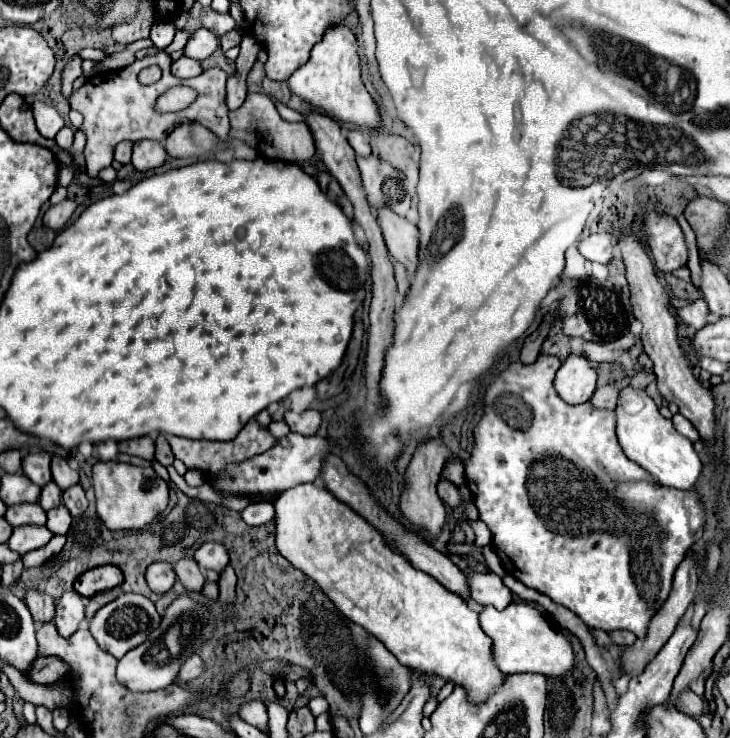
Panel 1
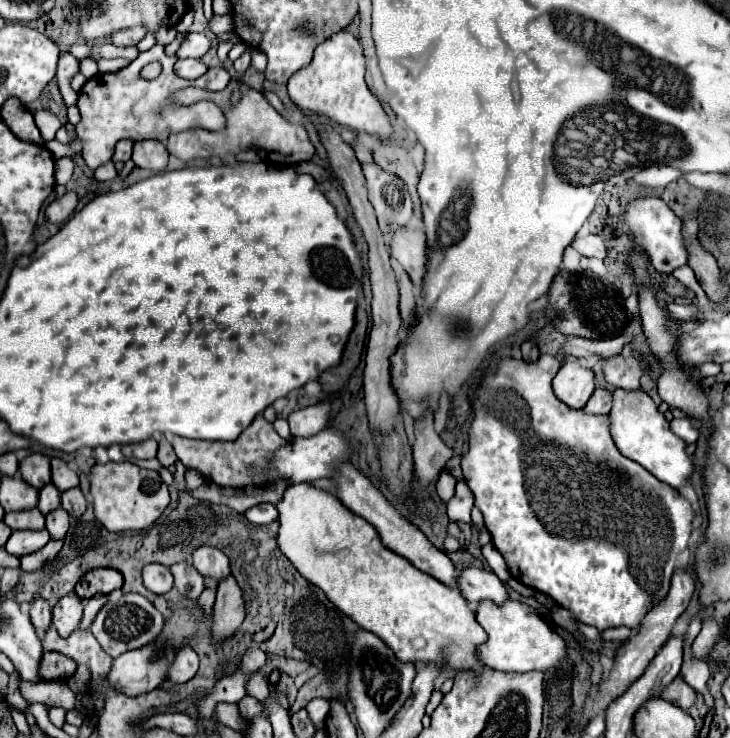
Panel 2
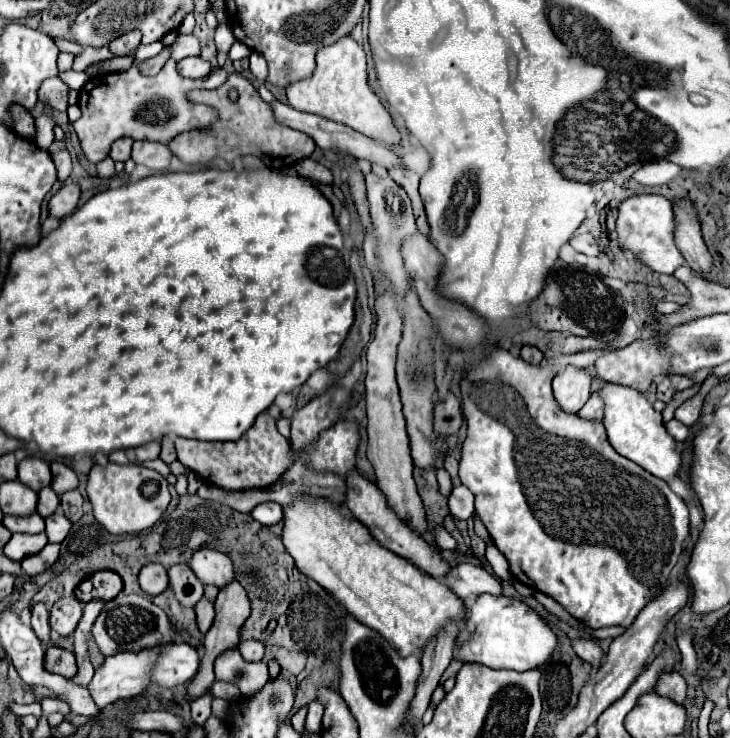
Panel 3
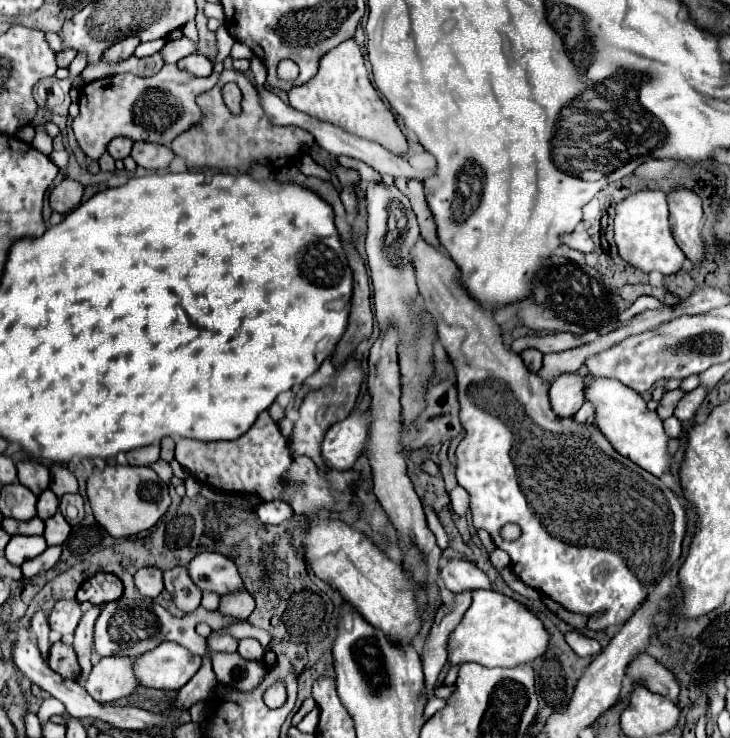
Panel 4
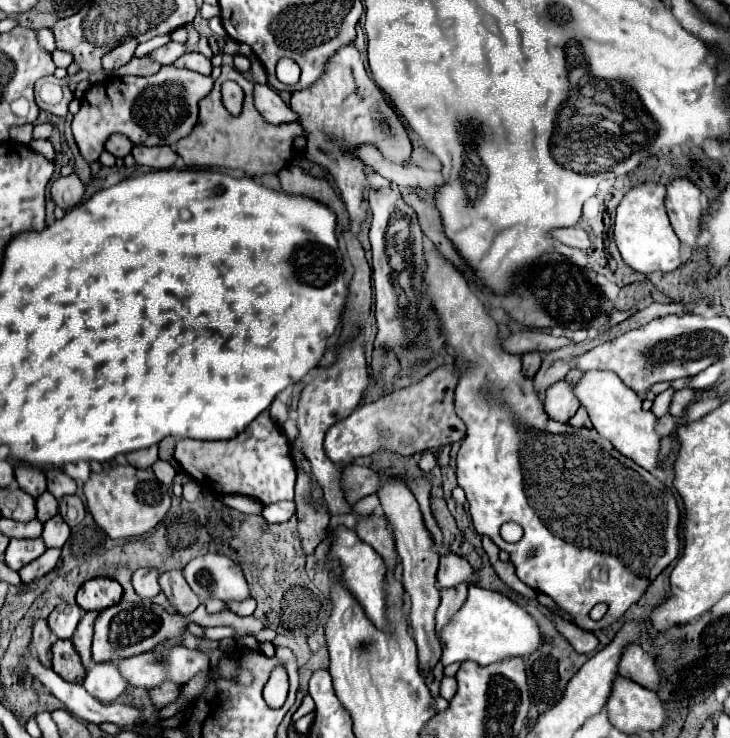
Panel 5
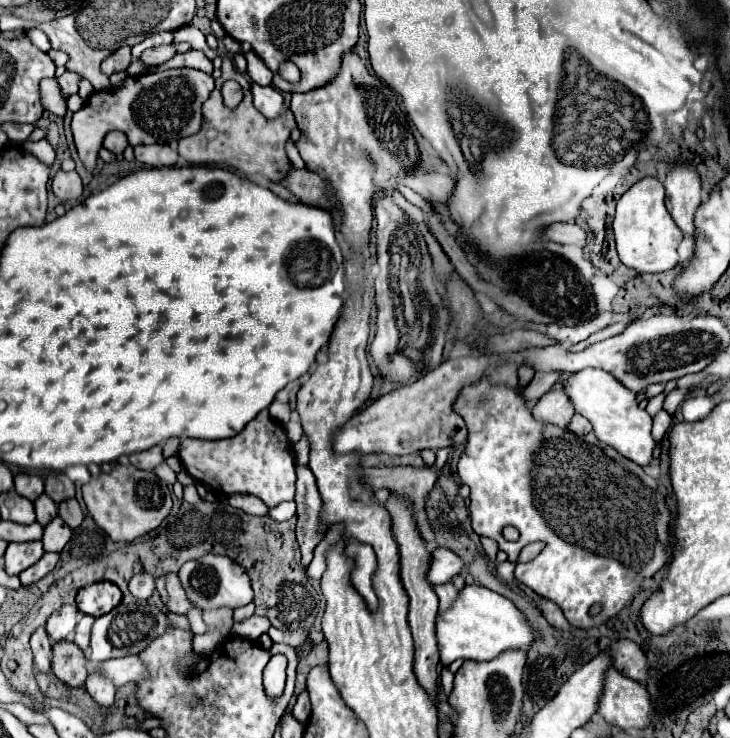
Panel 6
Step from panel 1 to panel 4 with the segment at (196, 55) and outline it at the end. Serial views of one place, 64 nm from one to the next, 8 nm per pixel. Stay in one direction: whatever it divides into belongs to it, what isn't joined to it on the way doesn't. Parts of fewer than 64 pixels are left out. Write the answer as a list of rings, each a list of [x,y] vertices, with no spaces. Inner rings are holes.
[[[182,36],[180,40],[168,40],[166,46],[162,48],[164,62],[178,62],[192,52],[196,52],[196,44],[186,36]]]

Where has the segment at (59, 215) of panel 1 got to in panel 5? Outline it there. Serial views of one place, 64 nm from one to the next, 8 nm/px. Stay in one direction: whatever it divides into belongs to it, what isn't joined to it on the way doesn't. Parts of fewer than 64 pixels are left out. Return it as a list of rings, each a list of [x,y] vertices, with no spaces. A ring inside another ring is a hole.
[[[76,174],[70,176],[62,176],[58,178],[52,188],[50,188],[50,196],[54,200],[54,204],[62,210],[70,210],[74,208],[82,196],[84,196],[84,184],[80,182],[80,178]]]

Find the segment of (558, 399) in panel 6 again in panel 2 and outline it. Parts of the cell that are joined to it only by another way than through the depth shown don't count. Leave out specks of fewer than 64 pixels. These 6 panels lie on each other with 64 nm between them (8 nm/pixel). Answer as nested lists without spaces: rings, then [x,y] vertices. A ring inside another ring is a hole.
[[[568,358],[568,360],[560,366],[558,374],[554,376],[552,386],[554,386],[554,394],[556,394],[564,404],[568,404],[570,408],[584,408],[586,402],[590,400],[594,388],[596,388],[596,386],[594,386],[594,372],[592,372],[590,368],[584,368],[576,358]]]

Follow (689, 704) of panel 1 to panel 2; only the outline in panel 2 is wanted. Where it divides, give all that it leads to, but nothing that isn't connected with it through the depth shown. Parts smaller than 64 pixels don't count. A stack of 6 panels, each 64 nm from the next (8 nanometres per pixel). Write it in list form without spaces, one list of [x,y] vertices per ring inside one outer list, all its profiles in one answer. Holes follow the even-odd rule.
[[[680,676],[664,690],[662,698],[676,704],[684,712],[690,712],[690,708],[696,706],[696,692],[684,680],[680,680]]]

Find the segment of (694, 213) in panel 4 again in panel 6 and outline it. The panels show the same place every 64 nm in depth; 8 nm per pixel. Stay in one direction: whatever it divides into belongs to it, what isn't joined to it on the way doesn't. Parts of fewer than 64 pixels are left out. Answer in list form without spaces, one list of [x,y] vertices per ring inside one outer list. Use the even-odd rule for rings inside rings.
[[[674,164],[666,176],[666,210],[686,238],[694,238],[694,214],[700,206],[700,178],[694,168]]]

